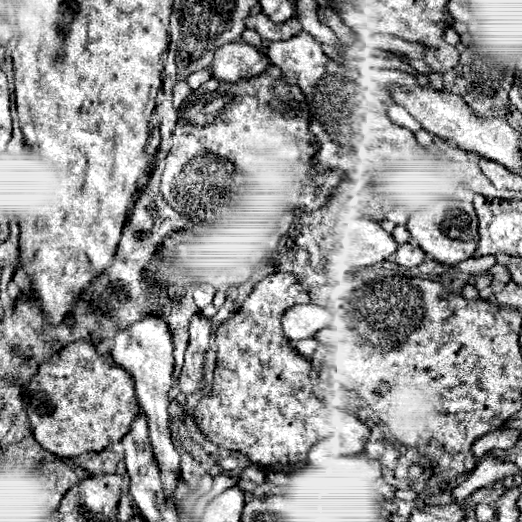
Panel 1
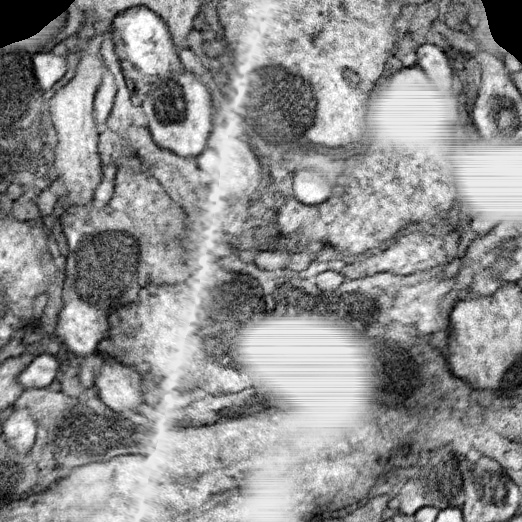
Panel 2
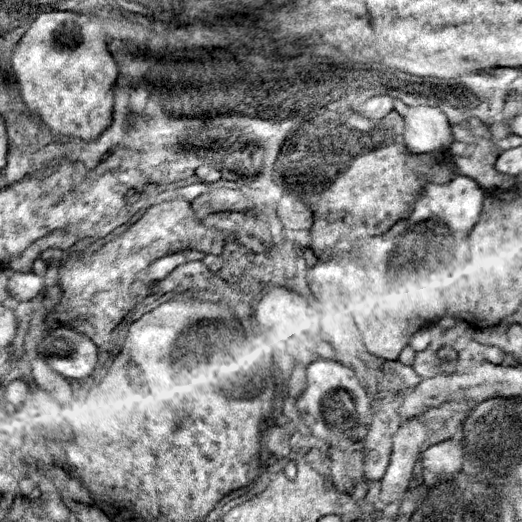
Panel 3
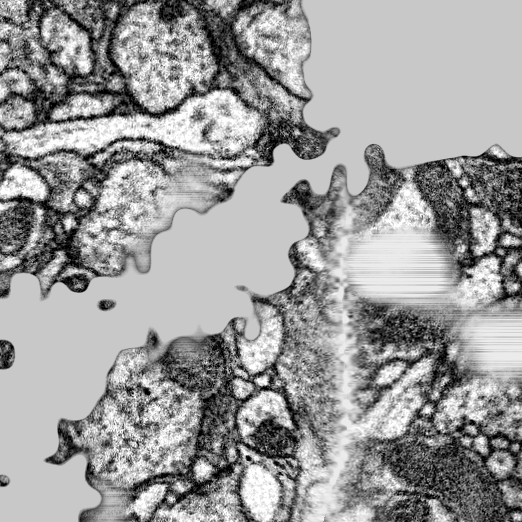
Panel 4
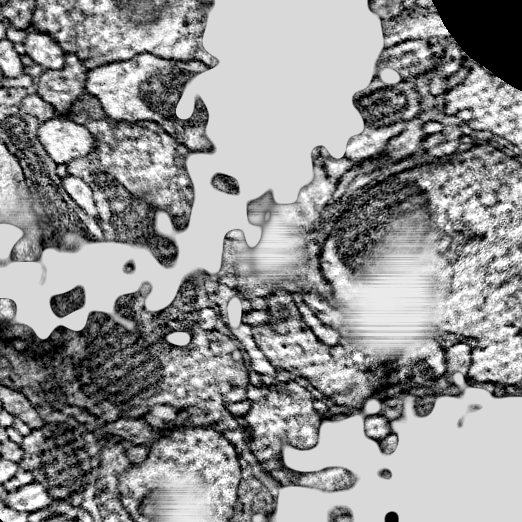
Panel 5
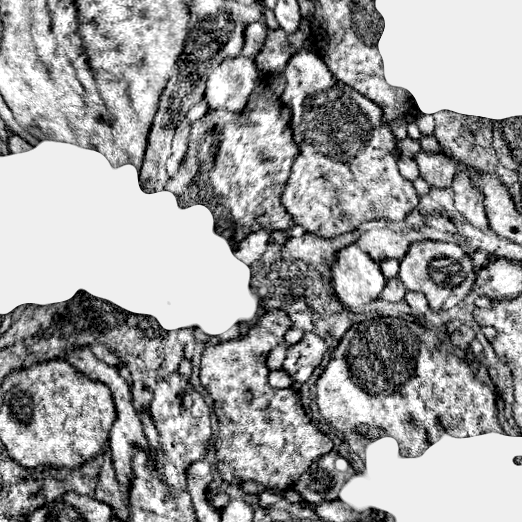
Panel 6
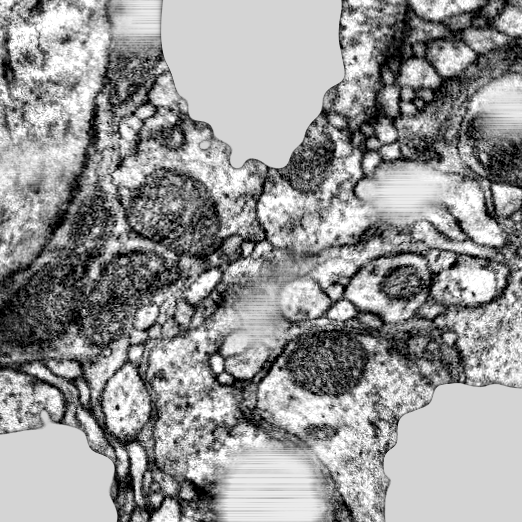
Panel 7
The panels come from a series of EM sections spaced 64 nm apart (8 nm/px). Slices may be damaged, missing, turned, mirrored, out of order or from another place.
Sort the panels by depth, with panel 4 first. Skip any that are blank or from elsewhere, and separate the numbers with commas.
4, 1, 2, 7, 6, 3, 5

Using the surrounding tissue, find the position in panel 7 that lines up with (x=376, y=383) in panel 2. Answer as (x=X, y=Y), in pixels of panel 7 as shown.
(x=27, y=305)

